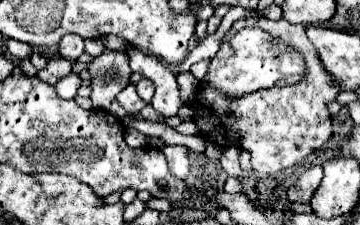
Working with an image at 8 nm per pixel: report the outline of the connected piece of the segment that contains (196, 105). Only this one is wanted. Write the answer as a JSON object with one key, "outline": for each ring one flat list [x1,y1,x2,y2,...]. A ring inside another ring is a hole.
{"outline":[[248,18,234,22,224,40,230,40,242,26,262,26,274,38,280,38,302,52,306,58,306,78,296,86,266,88,262,92,252,92,250,96,238,96,238,100,226,100,226,96,218,96,214,88,198,88,194,100,190,102,192,118,198,126,198,132,206,140,220,144,220,148,234,144,240,150,248,150,252,154,252,168,256,172,274,174,278,170,296,166,312,152,324,148,332,134,332,114,328,112,328,102,334,102,342,88,338,88,326,68,322,68,318,50,310,44,304,26,294,26,286,20,274,22,268,18]]}

